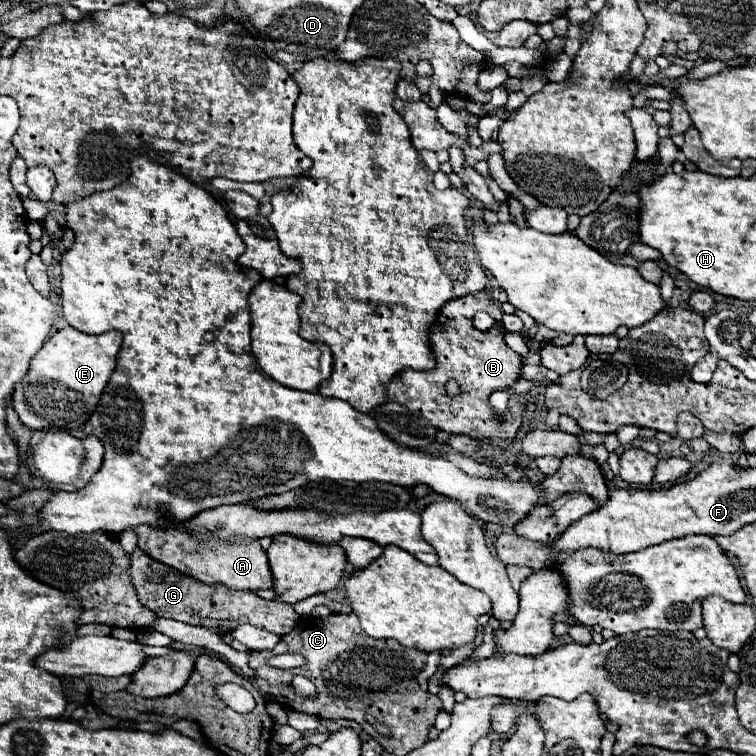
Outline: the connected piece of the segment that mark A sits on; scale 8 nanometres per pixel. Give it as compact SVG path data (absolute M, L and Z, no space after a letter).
M138 525L136 531L138 531L138 547L146 549L146 553L152 559L162 561L202 583L226 585L230 589L240 589L240 591L270 589L274 585L268 555L262 549L260 541L230 543L214 537L210 531L206 531L206 535L192 535L188 531L180 531L174 527L160 529L150 525Z

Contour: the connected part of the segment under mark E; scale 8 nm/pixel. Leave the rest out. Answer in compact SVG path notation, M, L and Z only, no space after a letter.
M74 327L56 331L34 355L26 377L12 393L20 421L30 429L82 429L116 369L120 345L120 331L108 331L102 335L86 335Z

